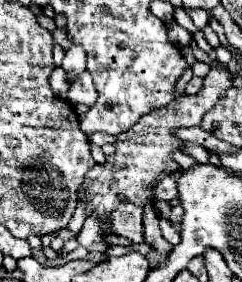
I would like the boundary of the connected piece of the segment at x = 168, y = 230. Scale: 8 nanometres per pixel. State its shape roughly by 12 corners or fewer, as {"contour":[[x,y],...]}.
{"contour":[[161,218],[161,232],[169,244],[181,240],[179,232],[167,218]]}

